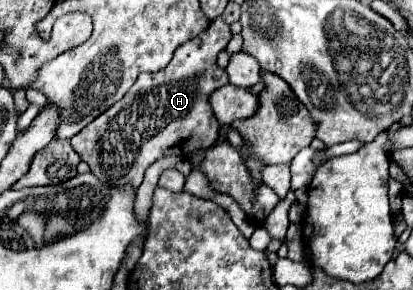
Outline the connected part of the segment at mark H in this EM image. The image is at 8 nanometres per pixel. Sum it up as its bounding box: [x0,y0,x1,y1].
[70,18,230,188]

